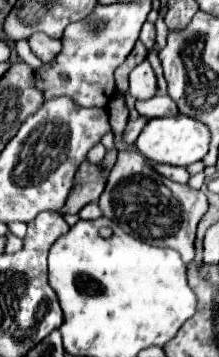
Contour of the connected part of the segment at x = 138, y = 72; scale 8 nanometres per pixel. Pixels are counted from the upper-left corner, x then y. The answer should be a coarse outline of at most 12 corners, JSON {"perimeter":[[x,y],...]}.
{"perimeter":[[148,60],[130,72],[130,94],[148,100],[156,94],[156,76]]}

